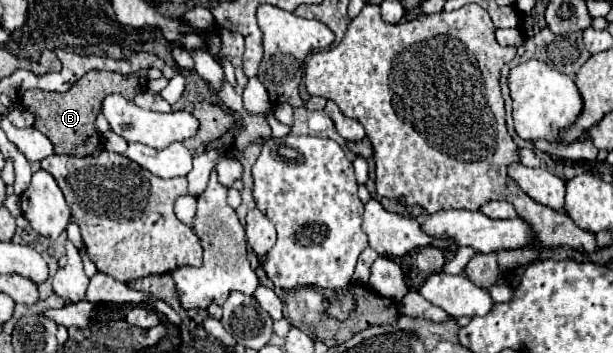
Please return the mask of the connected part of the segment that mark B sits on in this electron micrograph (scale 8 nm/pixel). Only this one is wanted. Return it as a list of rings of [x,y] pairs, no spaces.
[[[90,71],[66,93],[50,93],[42,89],[28,89],[22,95],[22,107],[30,113],[36,113],[38,123],[34,125],[40,133],[44,133],[58,155],[74,155],[74,157],[88,157],[94,155],[100,147],[100,133],[94,127],[94,119],[100,113],[100,101],[110,93],[120,93],[126,99],[134,99],[138,93],[146,91],[148,79],[144,71],[132,75],[120,75],[112,71]]]

